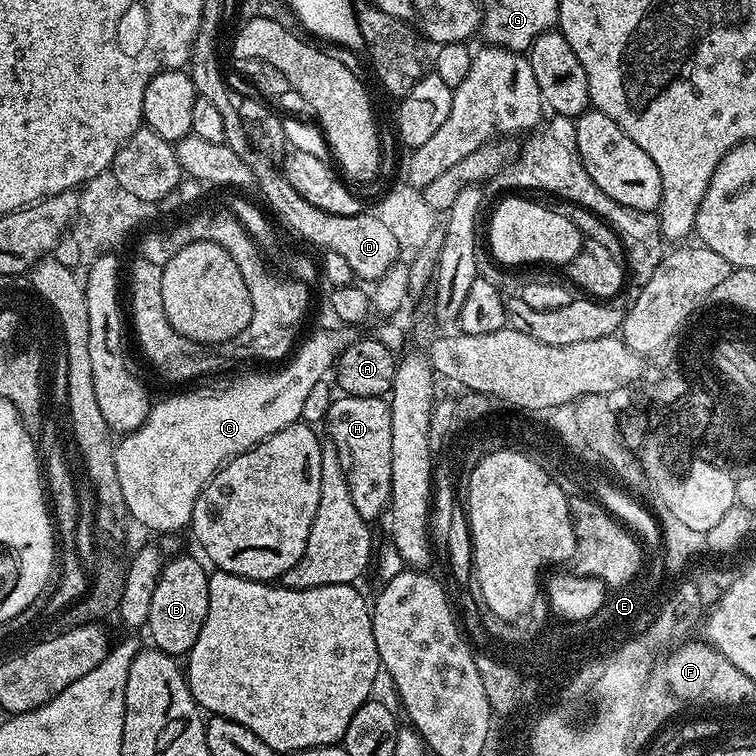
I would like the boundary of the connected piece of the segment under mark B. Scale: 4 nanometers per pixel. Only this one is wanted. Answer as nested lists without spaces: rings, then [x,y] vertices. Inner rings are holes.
[[[178,556],[174,559],[171,557],[165,563],[159,579],[156,580],[145,624],[149,643],[160,652],[178,658],[187,655],[197,641],[198,631],[202,628],[208,609],[208,577],[207,569],[205,571],[201,564],[190,556]]]

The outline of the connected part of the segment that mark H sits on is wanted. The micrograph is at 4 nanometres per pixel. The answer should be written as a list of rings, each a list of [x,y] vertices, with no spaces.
[[[337,395],[326,417],[331,447],[338,454],[338,462],[348,479],[350,498],[358,514],[369,522],[386,512],[390,504],[390,414],[392,405],[383,396],[358,398]]]

